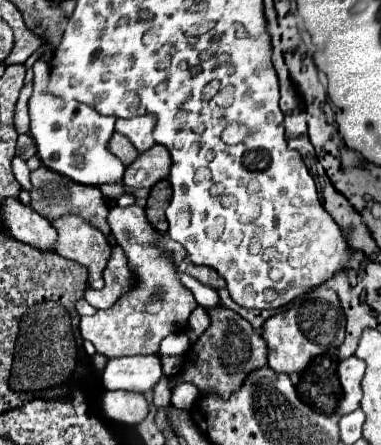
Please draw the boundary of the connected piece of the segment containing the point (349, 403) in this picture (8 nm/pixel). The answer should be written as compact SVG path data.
M355 355L339 363L337 375L339 375L339 381L341 381L341 387L343 387L343 399L339 401L339 407L335 411L337 415L351 413L359 407L363 373L365 373L365 363Z

